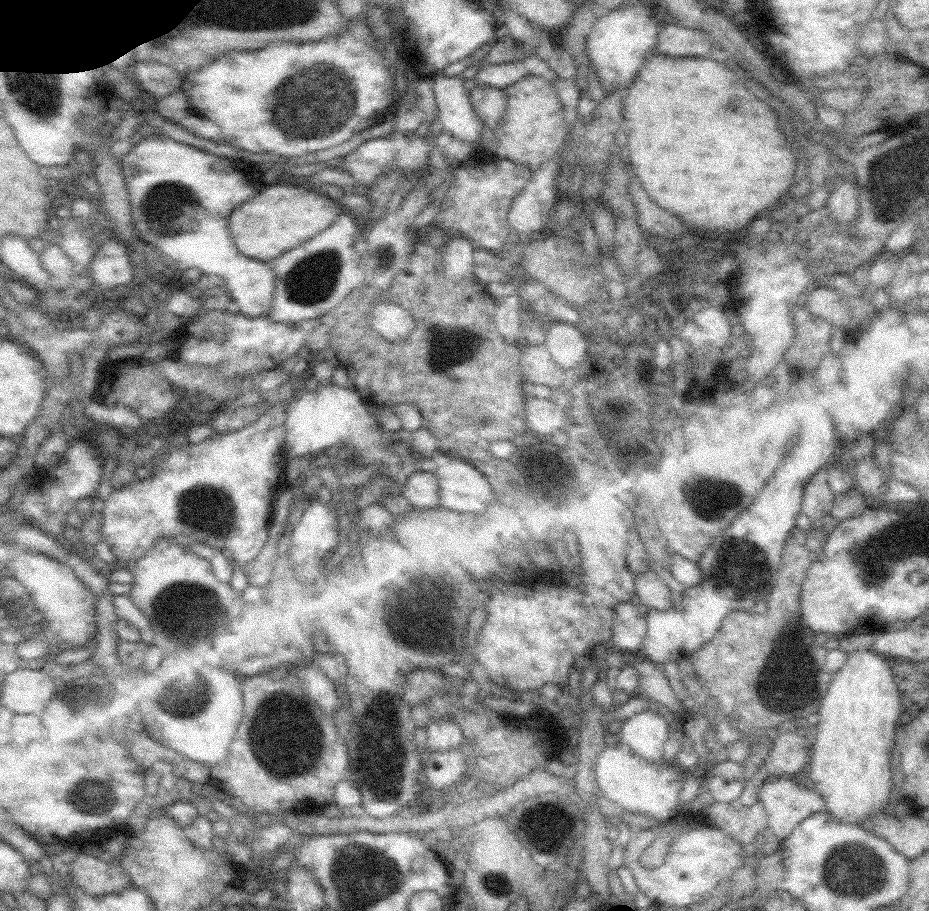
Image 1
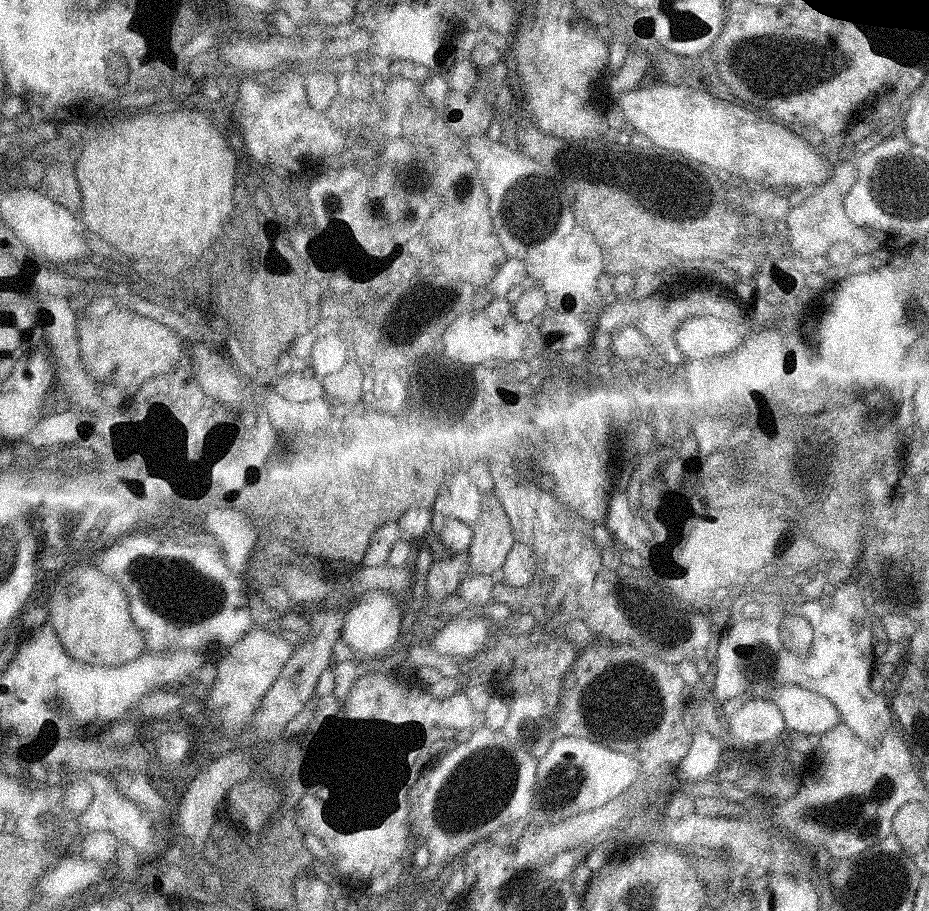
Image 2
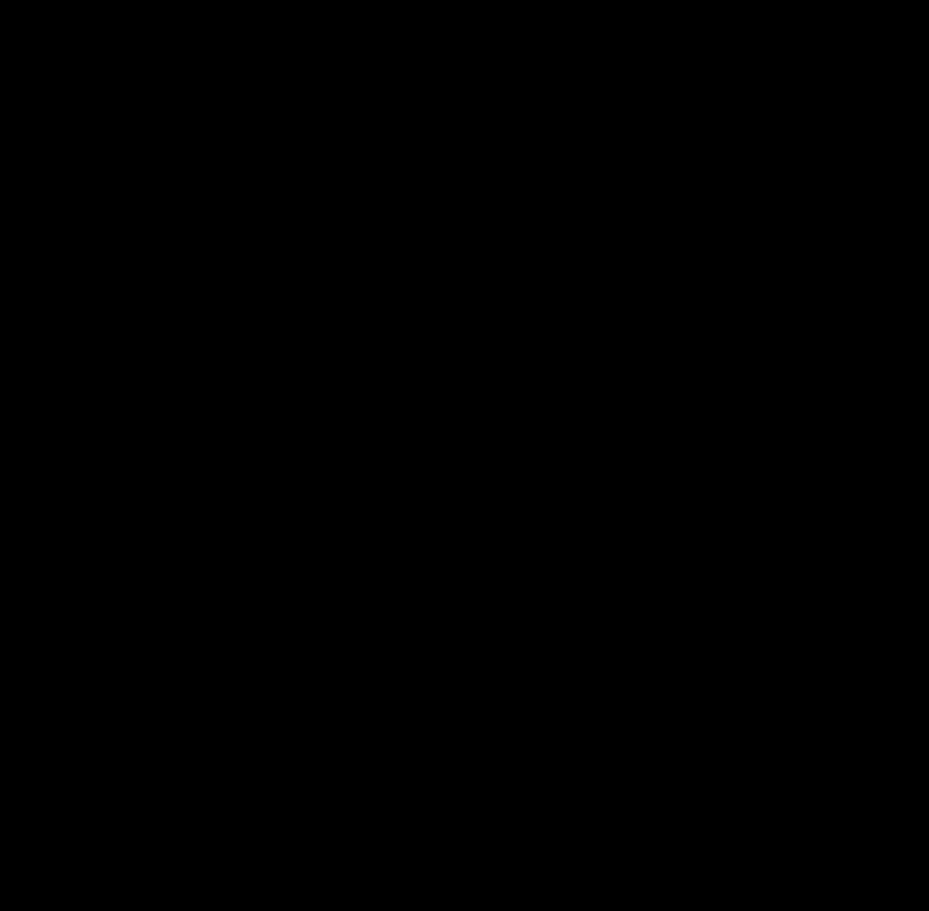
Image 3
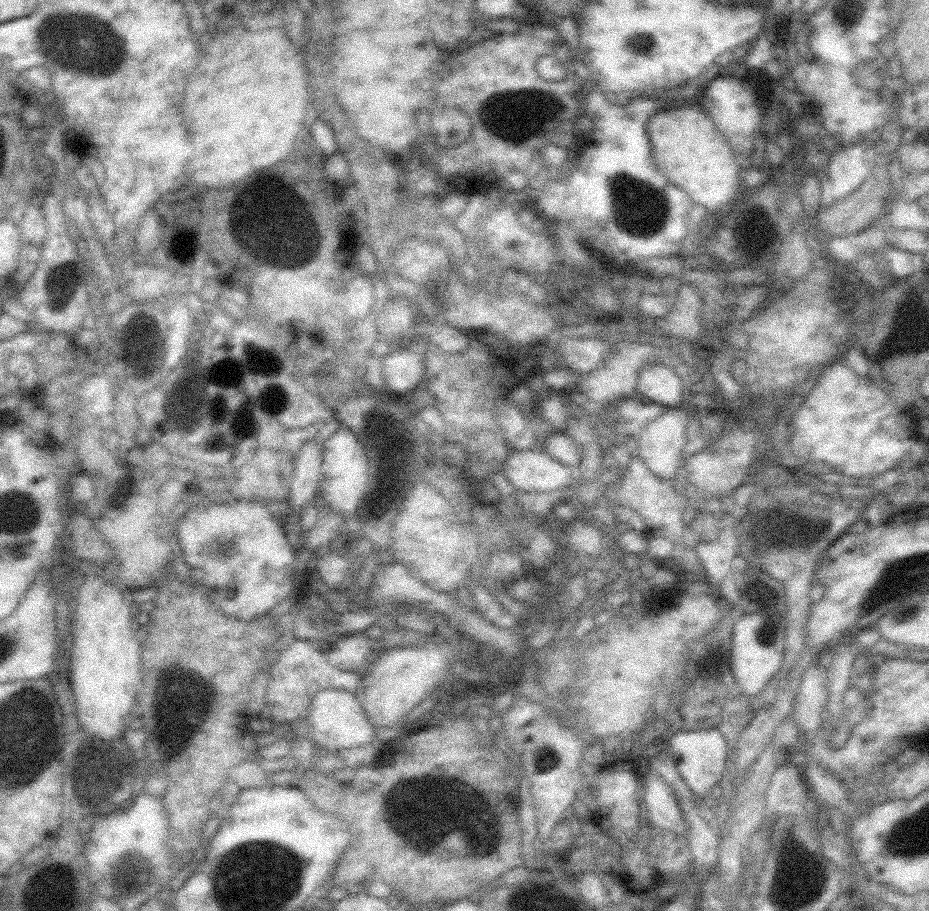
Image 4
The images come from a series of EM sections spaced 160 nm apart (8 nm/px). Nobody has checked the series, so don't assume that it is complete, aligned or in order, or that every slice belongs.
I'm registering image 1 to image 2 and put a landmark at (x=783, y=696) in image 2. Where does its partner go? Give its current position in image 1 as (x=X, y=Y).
(x=335, y=902)

